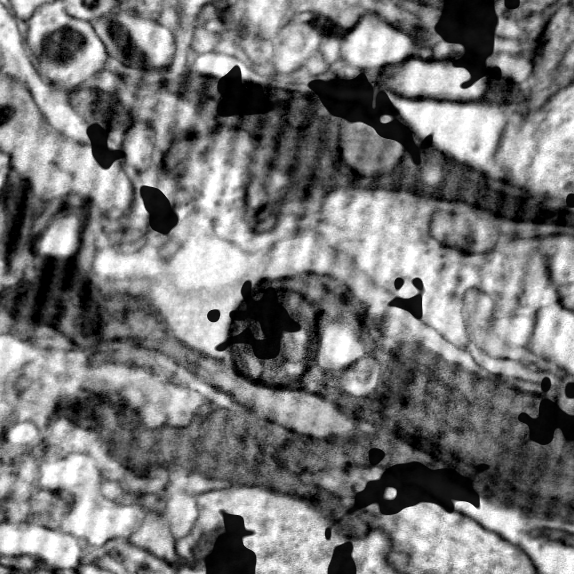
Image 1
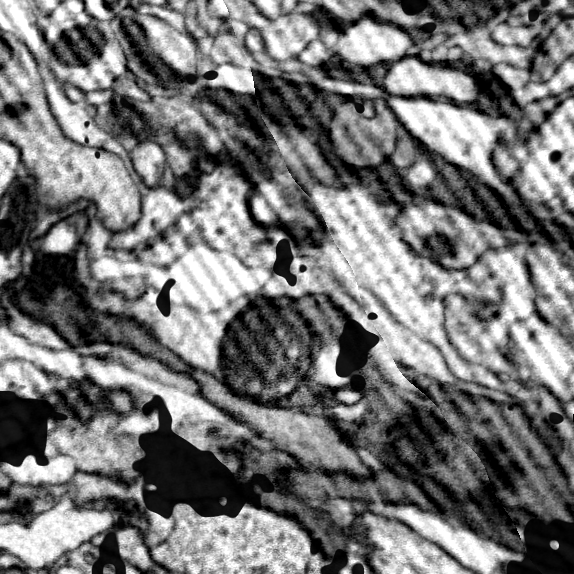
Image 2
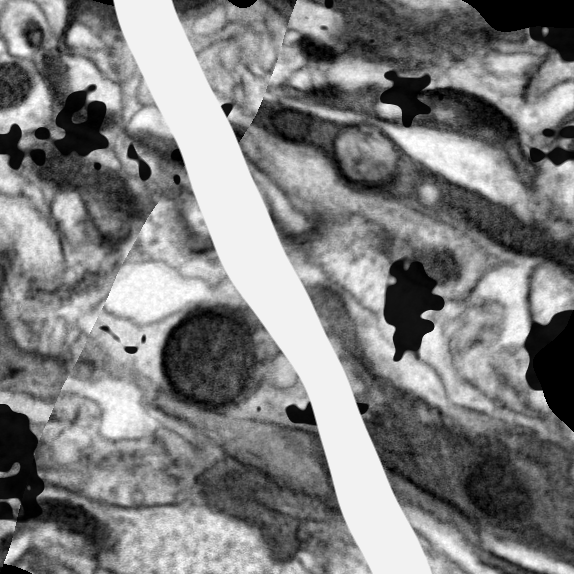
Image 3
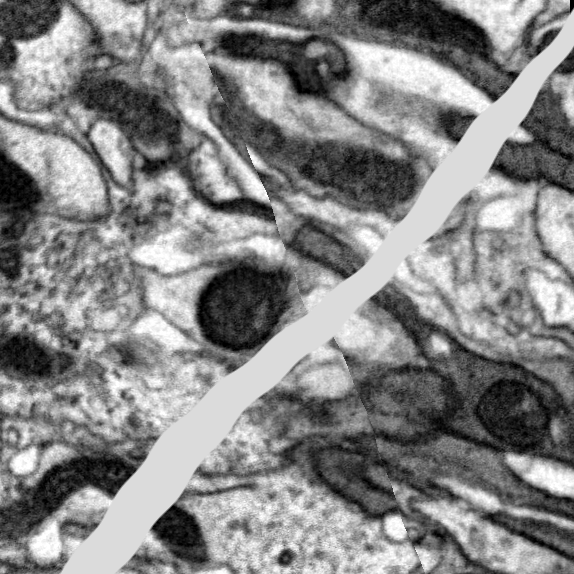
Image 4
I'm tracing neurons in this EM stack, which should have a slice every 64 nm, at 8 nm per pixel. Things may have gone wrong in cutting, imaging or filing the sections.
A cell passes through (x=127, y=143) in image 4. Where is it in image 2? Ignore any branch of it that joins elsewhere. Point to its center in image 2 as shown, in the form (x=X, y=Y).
(x=148, y=159)

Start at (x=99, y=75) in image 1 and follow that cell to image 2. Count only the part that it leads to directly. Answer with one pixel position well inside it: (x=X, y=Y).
(x=124, y=86)

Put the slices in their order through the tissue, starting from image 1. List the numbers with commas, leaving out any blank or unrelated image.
1, 2, 3, 4

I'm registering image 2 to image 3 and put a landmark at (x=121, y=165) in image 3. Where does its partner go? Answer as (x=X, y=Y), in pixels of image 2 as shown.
(x=200, y=123)

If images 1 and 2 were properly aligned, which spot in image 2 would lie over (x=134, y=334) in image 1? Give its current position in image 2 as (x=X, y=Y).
(x=127, y=339)

